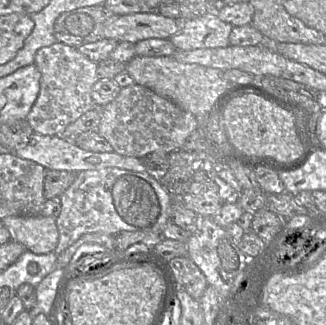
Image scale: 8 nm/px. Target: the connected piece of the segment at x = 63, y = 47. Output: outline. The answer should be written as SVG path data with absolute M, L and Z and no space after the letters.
M57 41L38 50L35 65L41 73L40 91L26 119L34 133L62 136L68 125L95 106L91 90L99 80L98 63L82 55L77 48Z

